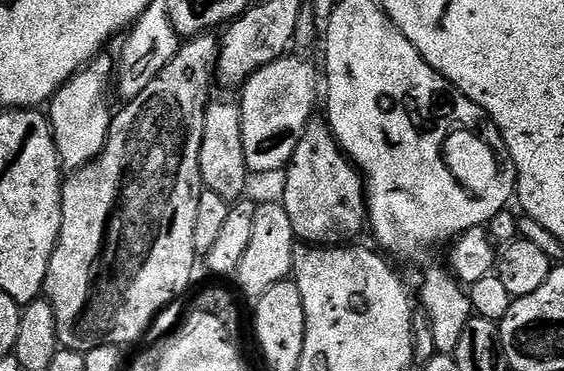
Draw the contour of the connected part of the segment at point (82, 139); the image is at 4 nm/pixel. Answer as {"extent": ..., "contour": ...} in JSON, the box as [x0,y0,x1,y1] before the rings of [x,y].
{"extent":[49,53,113,169],"contour":[[[103,53],[92,59],[86,67],[80,69],[56,93],[54,99],[50,100],[49,108],[51,107],[51,111],[49,110],[49,122],[51,124],[51,133],[55,136],[55,144],[59,150],[59,161],[64,168],[78,169],[84,167],[87,163],[93,162],[103,152],[113,118],[113,107],[111,111],[111,93],[113,97],[113,61],[111,65],[110,57],[107,56],[107,53]]]}

